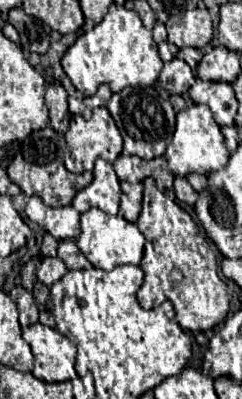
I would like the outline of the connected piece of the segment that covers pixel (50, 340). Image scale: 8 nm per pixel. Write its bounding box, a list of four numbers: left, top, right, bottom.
[24,323,78,381]

